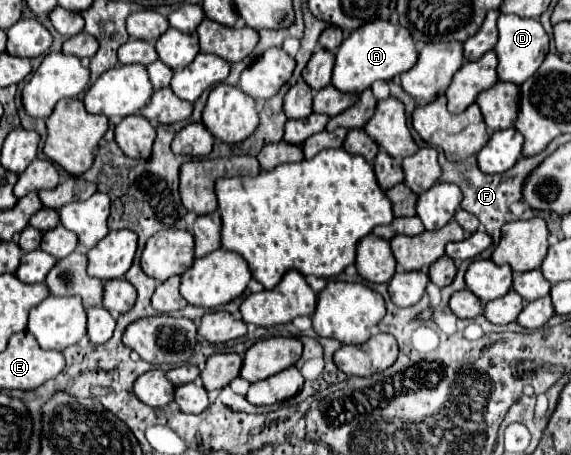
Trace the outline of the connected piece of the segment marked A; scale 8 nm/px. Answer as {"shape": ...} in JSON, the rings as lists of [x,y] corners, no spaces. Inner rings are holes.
{"shape":[[[374,20],[368,26],[354,30],[336,52],[336,64],[332,72],[332,86],[346,94],[360,94],[376,80],[392,80],[394,76],[410,70],[418,60],[416,44],[406,28],[400,24]]]}

